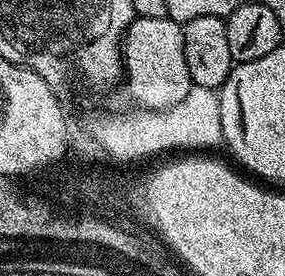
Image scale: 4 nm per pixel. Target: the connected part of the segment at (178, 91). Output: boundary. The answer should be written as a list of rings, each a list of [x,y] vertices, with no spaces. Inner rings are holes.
[[[169,17],[135,18],[122,40],[124,84],[139,108],[147,111],[168,111],[191,89],[188,61],[184,61],[182,24]]]

